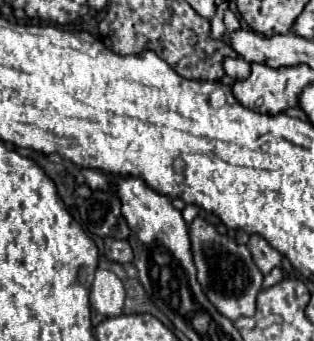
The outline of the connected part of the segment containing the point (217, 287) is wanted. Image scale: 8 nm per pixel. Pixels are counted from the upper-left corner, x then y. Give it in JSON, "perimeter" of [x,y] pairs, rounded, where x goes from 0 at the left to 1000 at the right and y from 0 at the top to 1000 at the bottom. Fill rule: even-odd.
{"perimeter":[[[646,639],[615,645],[615,657],[602,663],[602,692],[608,692],[615,762],[627,780],[627,809],[672,891],[729,938],[755,938],[774,915],[780,927],[806,927],[812,874],[838,833],[838,804],[799,762],[787,721],[755,716],[748,698],[729,686],[697,686],[685,663],[659,657]]]}

